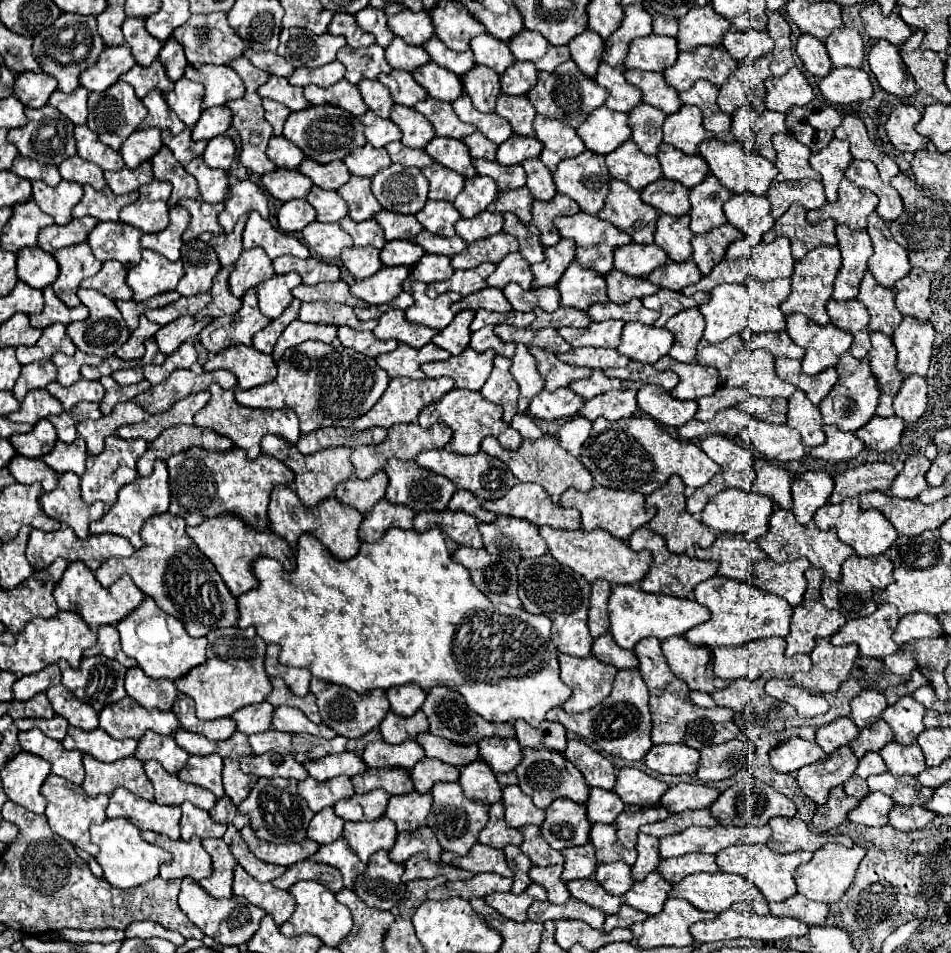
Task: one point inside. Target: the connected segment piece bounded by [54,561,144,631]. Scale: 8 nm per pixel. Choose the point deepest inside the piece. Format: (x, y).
(78, 591)

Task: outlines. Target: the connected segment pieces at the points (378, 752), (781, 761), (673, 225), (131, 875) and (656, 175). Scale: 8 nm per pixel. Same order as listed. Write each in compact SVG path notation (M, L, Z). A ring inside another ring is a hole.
M384 741L370 743L364 753L362 761L366 767L400 767L412 771L418 761L424 759L424 749L416 741L404 741L404 745L390 745Z
M790 737L782 745L774 747L770 751L770 763L774 769L780 769L784 773L794 773L800 767L812 765L816 761L824 761L826 753L820 749L820 745L806 741L802 737Z
M660 215L656 233L654 233L654 243L662 247L672 261L686 261L692 255L692 245L690 239L694 237L690 229L690 217L674 217L674 215Z
M106 819L102 825L90 825L92 841L100 847L96 861L104 869L104 879L118 889L134 889L152 881L160 873L160 865L170 861L170 855L152 843L146 843L140 831L128 819Z
M626 141L616 151L608 153L606 165L614 179L626 181L636 191L642 191L646 185L662 177L658 159L644 155L632 141Z

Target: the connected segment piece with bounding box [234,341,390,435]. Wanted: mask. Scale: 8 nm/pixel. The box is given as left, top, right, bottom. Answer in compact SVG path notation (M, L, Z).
M304 341L302 345L290 347L282 355L282 359L278 361L278 377L272 383L260 385L260 387L254 387L248 391L236 389L234 395L242 407L260 407L260 409L270 409L270 407L284 409L286 407L286 409L296 411L296 415L300 419L300 433L306 435L316 429L332 427L332 425L340 425L340 427L348 429L354 419L362 417L376 405L376 401L386 391L388 381L390 381L388 375L376 365L376 359L372 359L372 357L366 357L366 355L356 353L354 349L342 347L338 341L334 341L330 345L324 345L320 341Z

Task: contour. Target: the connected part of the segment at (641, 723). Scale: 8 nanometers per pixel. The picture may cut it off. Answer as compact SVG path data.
M622 669L616 673L614 689L612 693L594 709L584 711L580 715L568 715L562 709L552 709L546 713L548 721L562 723L568 731L596 743L600 749L604 749L608 755L626 759L626 761L638 761L642 759L648 749L652 747L650 741L650 711L648 711L648 687L644 685L644 679L638 669Z

